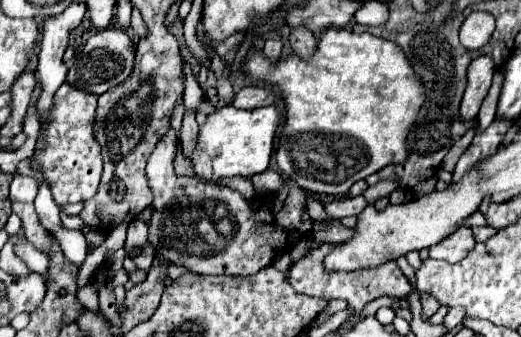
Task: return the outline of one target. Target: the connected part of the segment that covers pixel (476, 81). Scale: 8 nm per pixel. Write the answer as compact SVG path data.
M478 56L468 66L468 88L466 88L462 104L460 104L460 116L464 118L464 122L478 116L480 104L490 90L494 70L496 70L496 66L490 56Z

